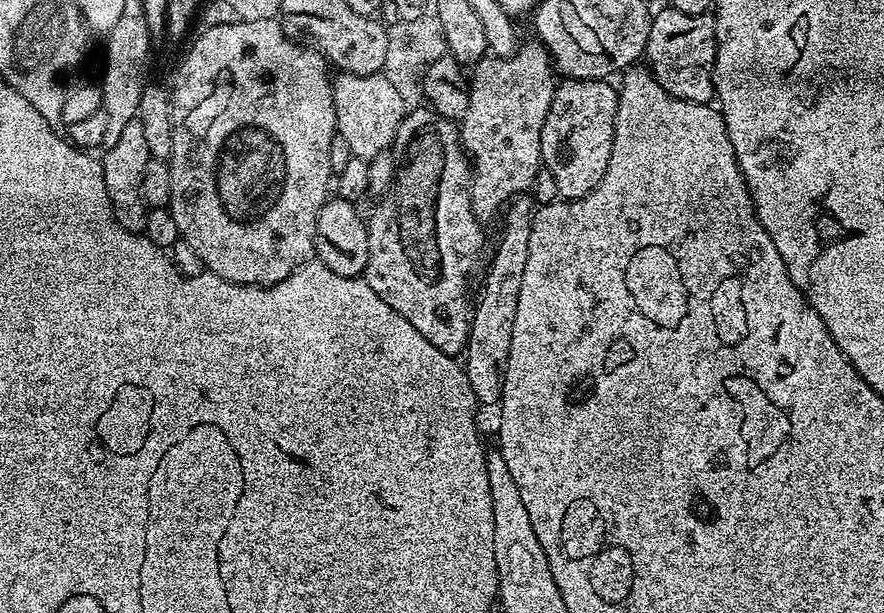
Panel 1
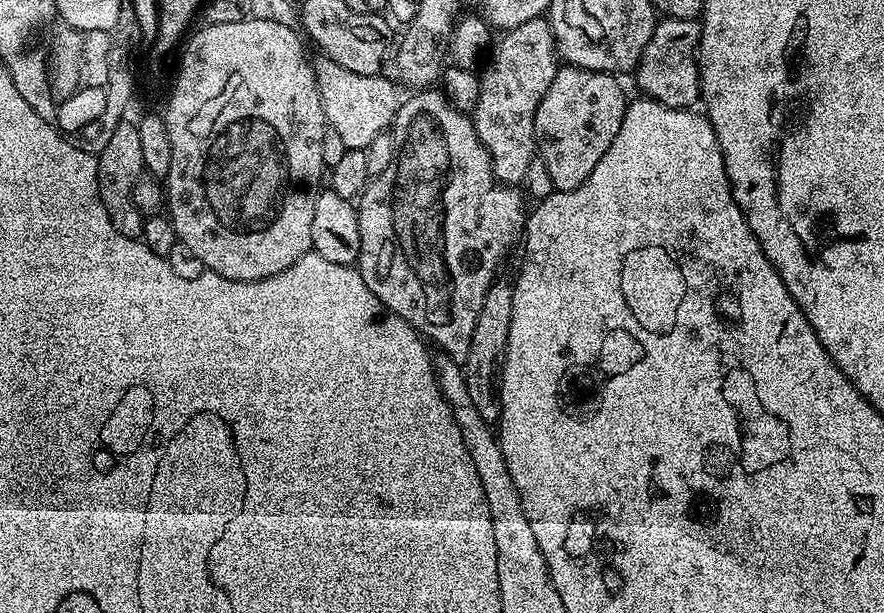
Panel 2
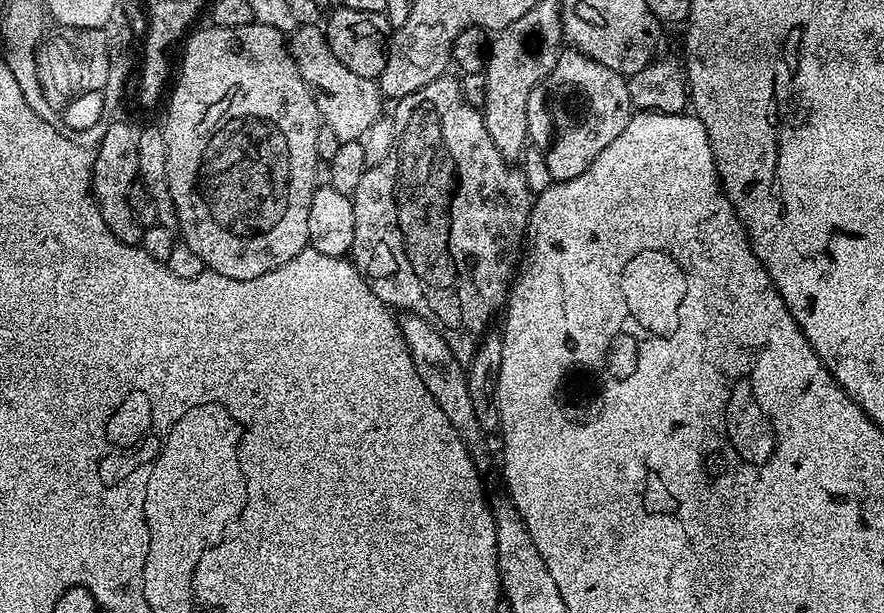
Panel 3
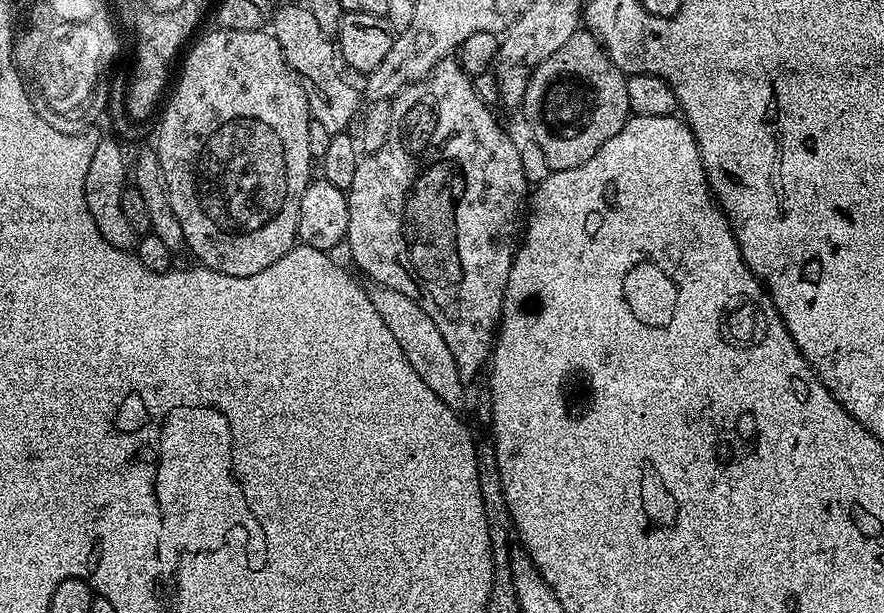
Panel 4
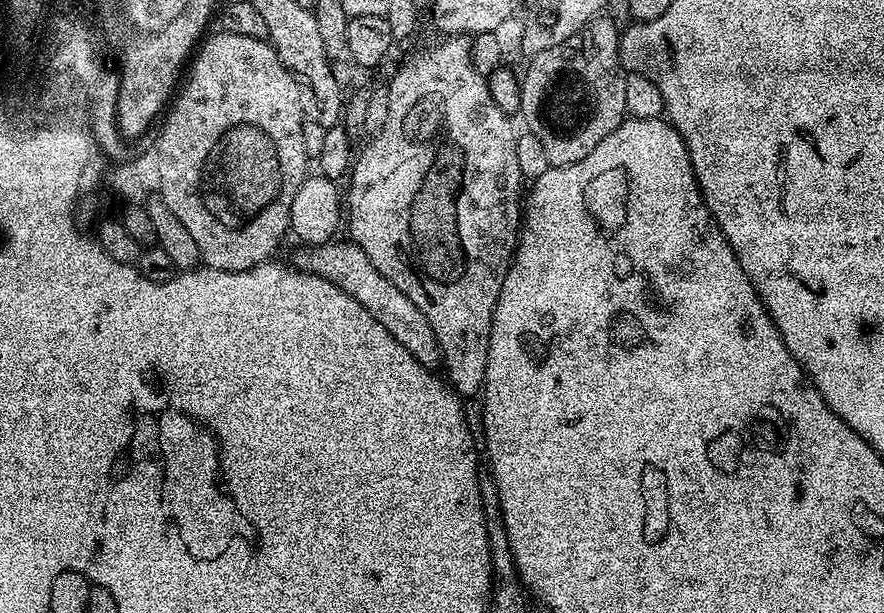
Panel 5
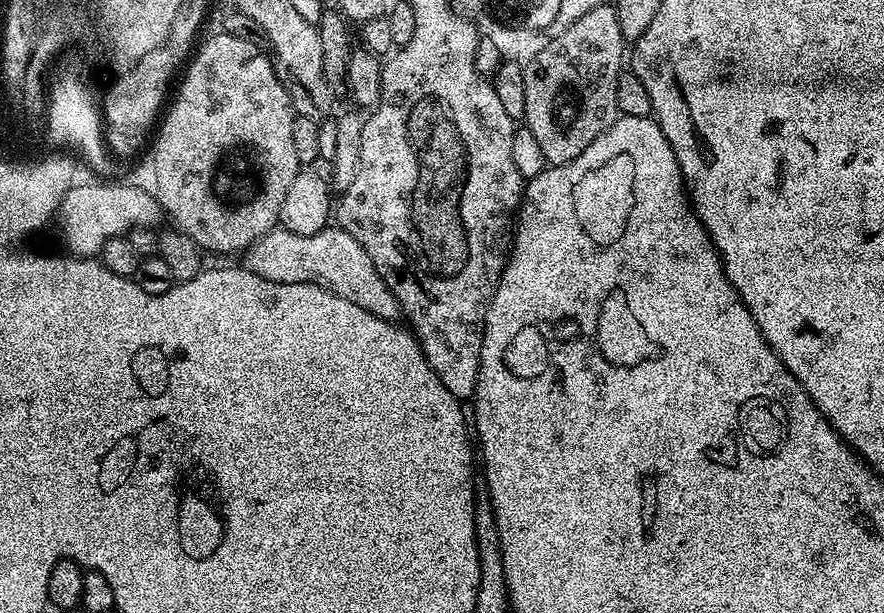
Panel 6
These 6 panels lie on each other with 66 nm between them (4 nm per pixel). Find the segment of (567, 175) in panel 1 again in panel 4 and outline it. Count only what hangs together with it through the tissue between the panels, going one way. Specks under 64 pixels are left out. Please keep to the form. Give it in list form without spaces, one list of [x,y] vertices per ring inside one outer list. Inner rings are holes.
[[[577,30],[560,49],[532,69],[522,113],[532,131],[531,143],[542,146],[551,171],[574,170],[594,154],[627,122],[631,113],[627,97],[628,76],[612,64],[595,31]]]

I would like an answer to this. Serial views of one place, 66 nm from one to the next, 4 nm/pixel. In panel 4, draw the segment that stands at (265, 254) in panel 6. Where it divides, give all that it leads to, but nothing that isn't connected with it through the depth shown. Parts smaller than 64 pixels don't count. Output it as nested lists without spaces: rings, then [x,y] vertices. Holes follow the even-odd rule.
[[[377,287],[375,291],[371,293],[374,306],[378,314],[382,314],[382,322],[390,326],[390,334],[398,338],[398,346],[402,346],[402,354],[410,358],[410,366],[414,366],[418,378],[422,378],[422,382],[426,382],[426,386],[430,386],[430,390],[442,398],[442,402],[451,408],[463,409],[466,382],[458,374],[454,354],[450,354],[450,346],[446,346],[446,338],[442,338],[442,330],[438,330],[434,318],[430,318],[430,314],[426,314],[418,302],[406,298],[406,294],[398,294],[398,290]]]

